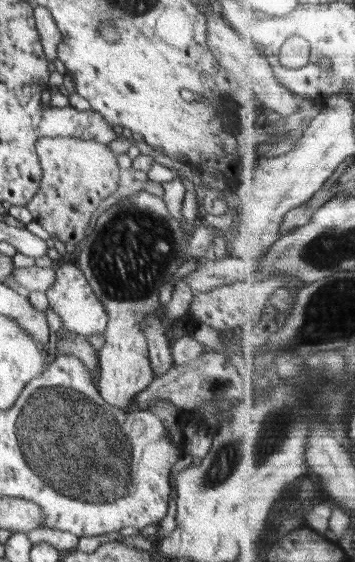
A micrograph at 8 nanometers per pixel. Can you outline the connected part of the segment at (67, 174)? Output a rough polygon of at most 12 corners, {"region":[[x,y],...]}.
{"region":[[42,136],[26,204],[69,247],[119,187],[107,144]]}

